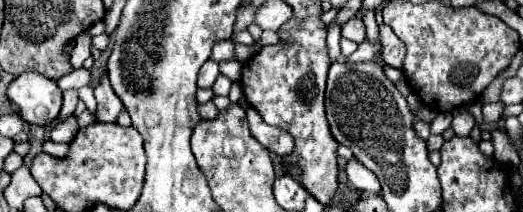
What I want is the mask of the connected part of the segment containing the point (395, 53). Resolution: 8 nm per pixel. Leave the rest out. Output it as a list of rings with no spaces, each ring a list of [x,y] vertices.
[[[380,24],[380,42],[382,42],[382,58],[388,66],[402,70],[404,68],[404,56],[406,56],[406,46],[402,40],[392,32],[390,26]]]

